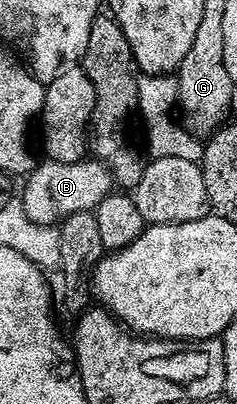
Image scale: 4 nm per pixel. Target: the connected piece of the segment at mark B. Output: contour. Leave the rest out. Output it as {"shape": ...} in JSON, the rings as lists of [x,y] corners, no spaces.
{"shape":[[[87,157],[75,163],[46,159],[25,176],[20,200],[24,213],[40,226],[61,224],[72,213],[94,211],[99,201],[115,186],[114,176],[99,159]]]}

